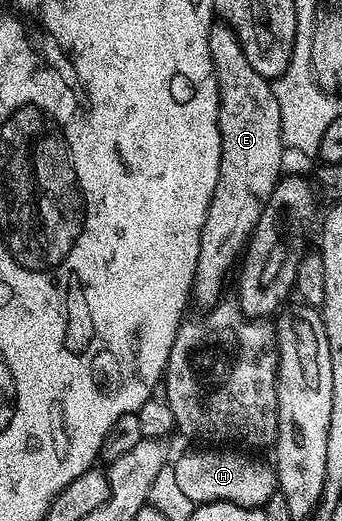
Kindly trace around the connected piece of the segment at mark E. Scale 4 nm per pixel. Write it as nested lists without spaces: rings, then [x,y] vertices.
[[[218,20],[213,23],[208,32],[208,52],[214,61],[214,75],[218,81],[218,127],[220,128],[220,176],[216,180],[216,188],[212,192],[212,200],[208,204],[208,212],[204,216],[204,228],[200,232],[200,256],[196,260],[196,272],[194,273],[194,289],[192,291],[193,301],[199,302],[199,307],[209,308],[223,297],[222,289],[226,286],[226,277],[230,274],[230,269],[235,269],[236,263],[239,261],[240,255],[243,253],[244,247],[254,230],[257,221],[260,220],[260,214],[264,212],[265,205],[268,204],[269,197],[272,196],[274,186],[277,185],[282,170],[282,150],[284,151],[284,143],[282,141],[282,125],[280,124],[280,104],[274,95],[274,88],[271,79],[260,76],[260,72],[256,72],[256,68],[252,68],[252,63],[248,60],[248,56],[244,56],[244,48],[240,44],[240,40],[236,36],[236,32],[227,23]]]

